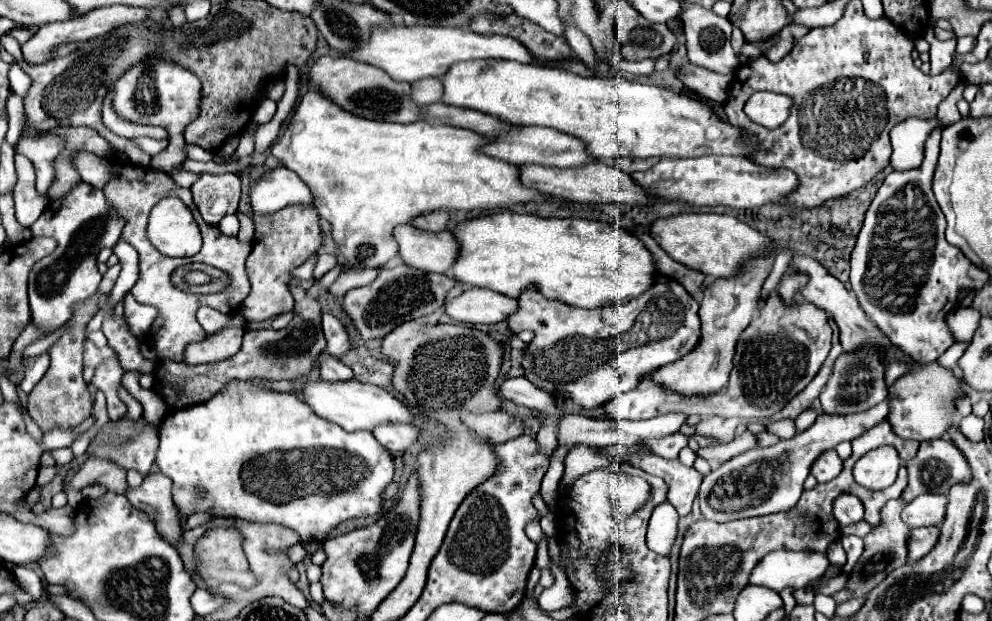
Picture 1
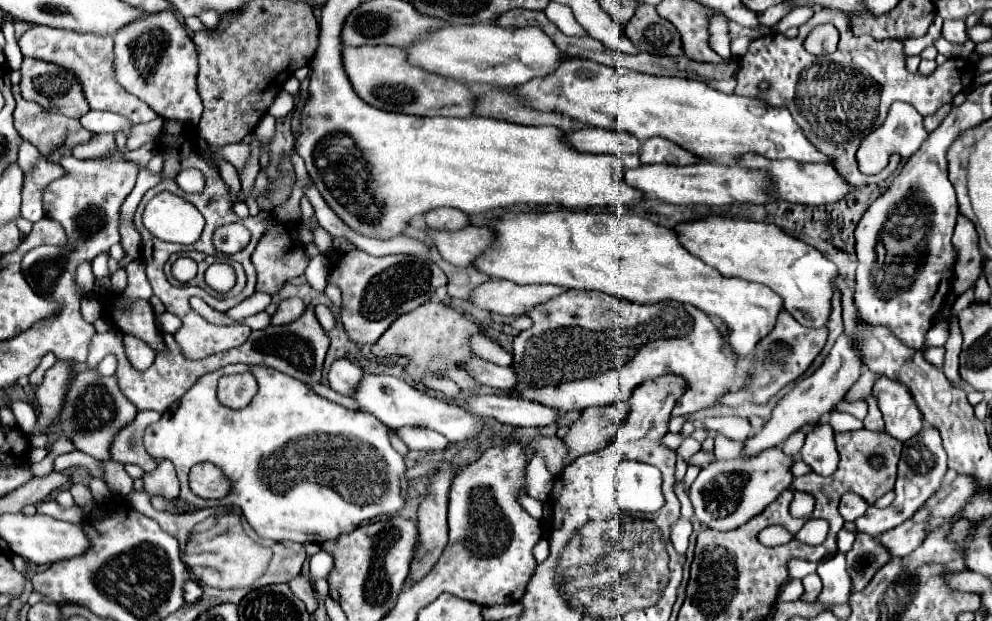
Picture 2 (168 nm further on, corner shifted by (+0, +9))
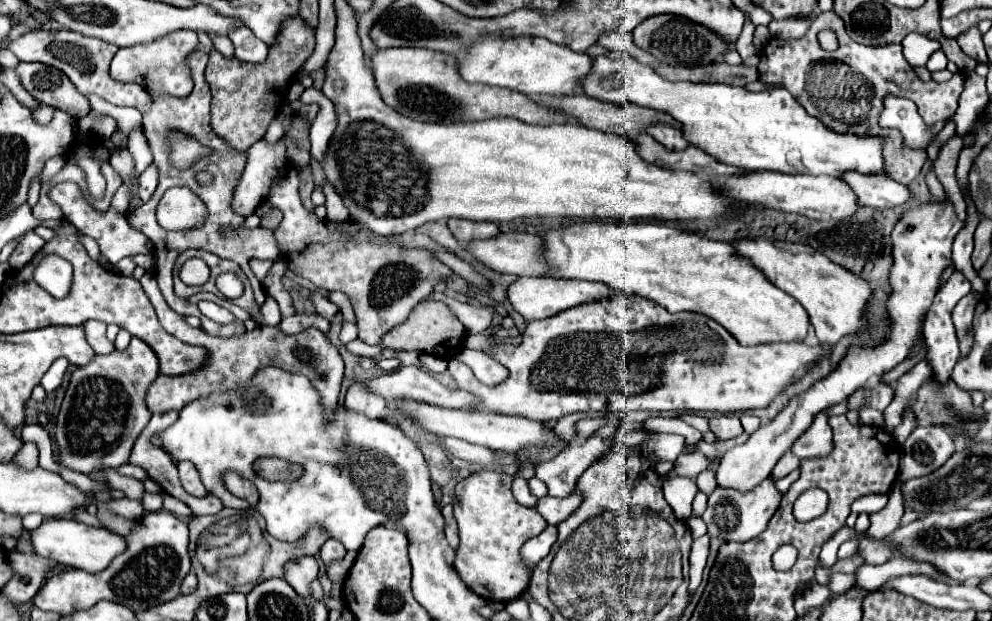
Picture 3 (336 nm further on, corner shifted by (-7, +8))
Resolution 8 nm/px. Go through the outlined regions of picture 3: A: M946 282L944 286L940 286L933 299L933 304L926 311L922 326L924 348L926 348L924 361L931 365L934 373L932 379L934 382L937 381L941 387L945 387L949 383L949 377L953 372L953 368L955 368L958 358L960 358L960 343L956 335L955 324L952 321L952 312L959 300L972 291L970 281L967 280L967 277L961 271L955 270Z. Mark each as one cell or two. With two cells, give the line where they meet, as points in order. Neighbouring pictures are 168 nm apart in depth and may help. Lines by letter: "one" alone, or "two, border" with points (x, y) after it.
A: one

